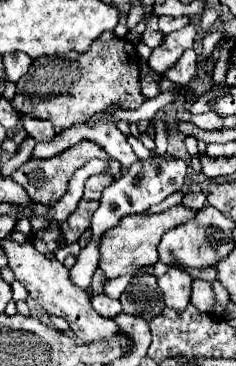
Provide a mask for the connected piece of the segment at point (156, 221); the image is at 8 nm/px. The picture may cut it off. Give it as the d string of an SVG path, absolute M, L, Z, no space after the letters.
M177 204L161 214L153 214L153 212L143 212L143 214L135 214L135 216L125 216L121 218L121 222L107 230L101 238L101 260L99 260L99 268L105 272L107 278L117 278L123 274L131 274L137 266L153 266L159 262L159 252L157 252L157 244L161 242L161 236L171 230L177 224L183 224L185 220L191 220L197 214L197 210L187 208L183 204Z

